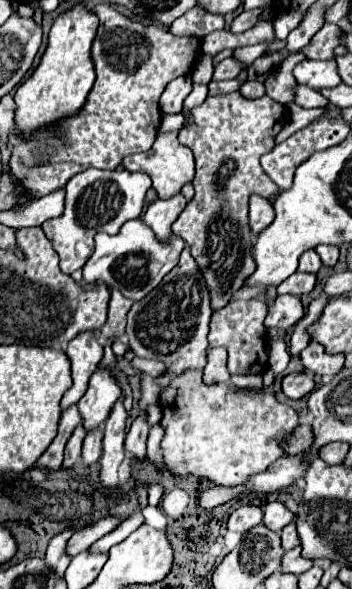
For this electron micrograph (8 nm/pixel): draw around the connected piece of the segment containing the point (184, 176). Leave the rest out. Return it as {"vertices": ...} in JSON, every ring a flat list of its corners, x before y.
{"vertices":[[159,133,157,141,153,143,153,147,149,151,127,155,123,159,123,167,127,171,147,173,151,177,151,181,153,181,153,189,157,191,159,199,175,197,181,191,181,187,193,179,193,173,195,173,193,153,191,153,191,149,187,149,185,145,181,145,177,141,177,133]]}

